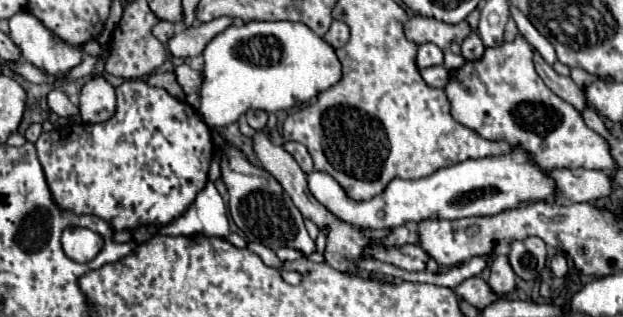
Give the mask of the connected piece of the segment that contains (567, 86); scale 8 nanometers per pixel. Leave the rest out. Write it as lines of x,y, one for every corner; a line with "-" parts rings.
535,52
535,70
537,74
543,78
543,82
559,96
563,98
565,102
569,102
575,110
583,112
587,108
587,100
585,100
585,94
583,90
569,78
569,76
559,76
547,62
543,62
543,58

